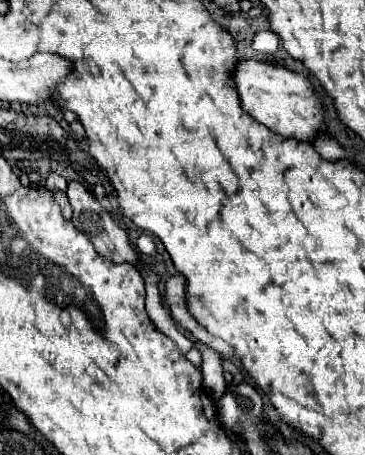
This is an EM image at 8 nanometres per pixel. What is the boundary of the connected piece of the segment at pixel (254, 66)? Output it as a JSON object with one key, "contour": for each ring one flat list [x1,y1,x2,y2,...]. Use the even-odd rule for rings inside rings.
{"contour":[[240,58,234,64,232,82,240,96,242,110,248,110,248,114,254,120,268,126,272,132,278,132,280,136,294,138,294,140,312,142,314,134,326,130,322,124,322,104,304,76,290,72,284,66,266,64,254,58,250,60]]}

